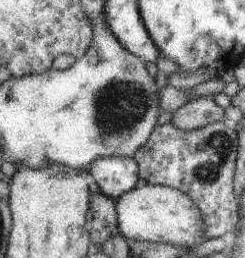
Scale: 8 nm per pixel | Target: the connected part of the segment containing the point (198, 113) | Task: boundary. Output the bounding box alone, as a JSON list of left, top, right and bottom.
[171,95,227,129]

